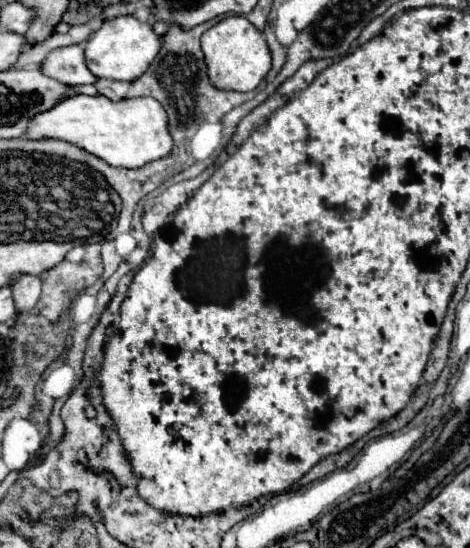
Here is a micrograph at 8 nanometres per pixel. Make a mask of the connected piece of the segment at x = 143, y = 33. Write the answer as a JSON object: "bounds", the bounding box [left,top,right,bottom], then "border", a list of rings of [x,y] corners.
{"bounds":[84,16,162,80],"border":[[[118,16],[104,20],[104,24],[90,36],[84,44],[86,50],[86,64],[98,78],[112,78],[112,80],[136,80],[142,76],[156,54],[162,48],[162,36],[158,36],[152,24],[142,22],[134,16]]]}

